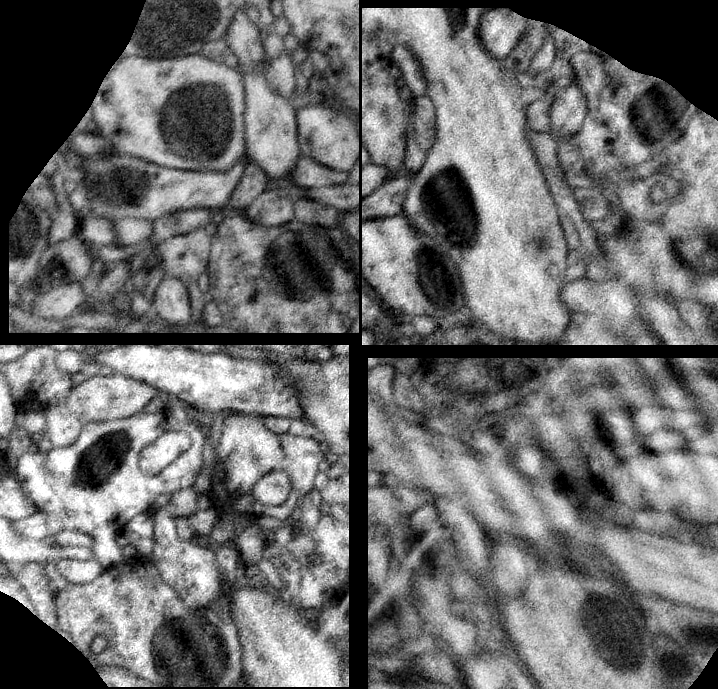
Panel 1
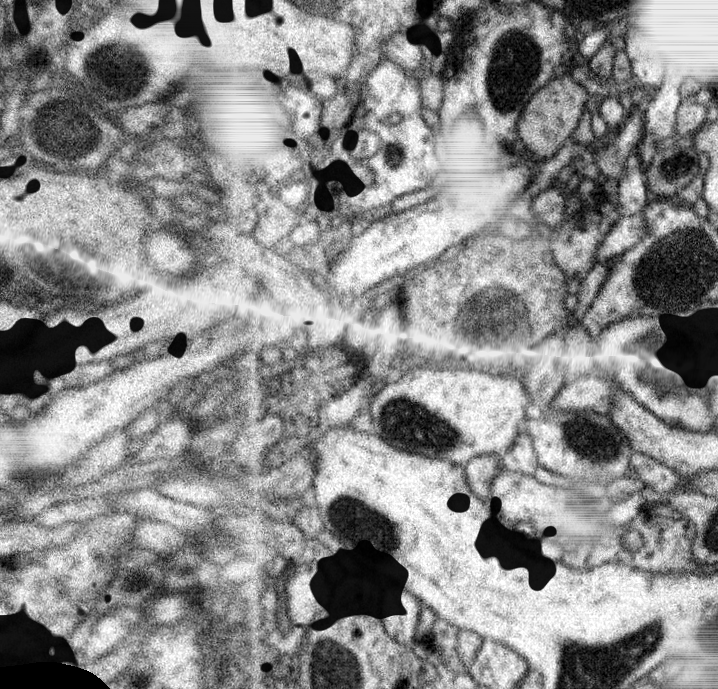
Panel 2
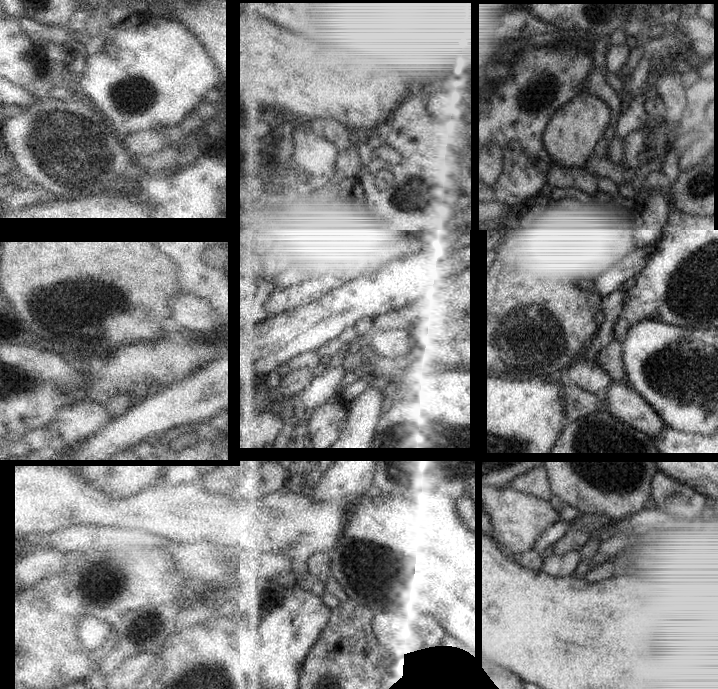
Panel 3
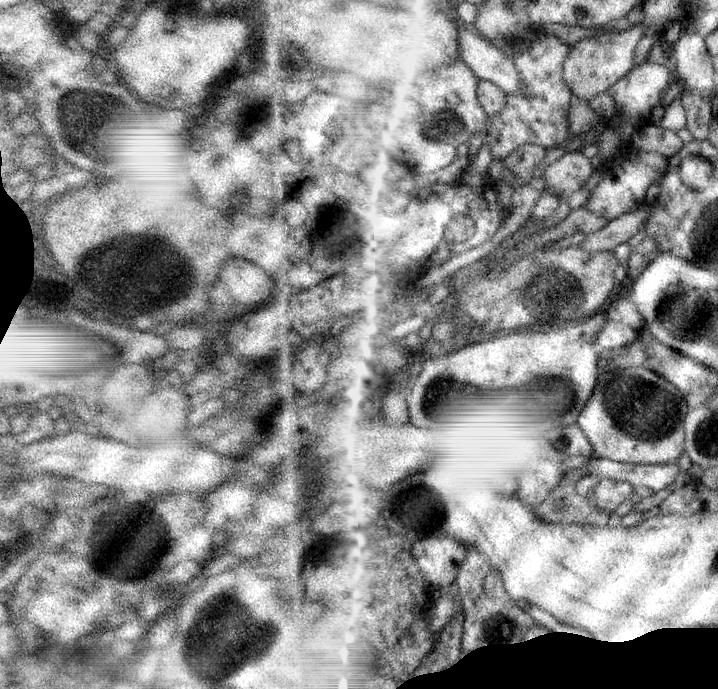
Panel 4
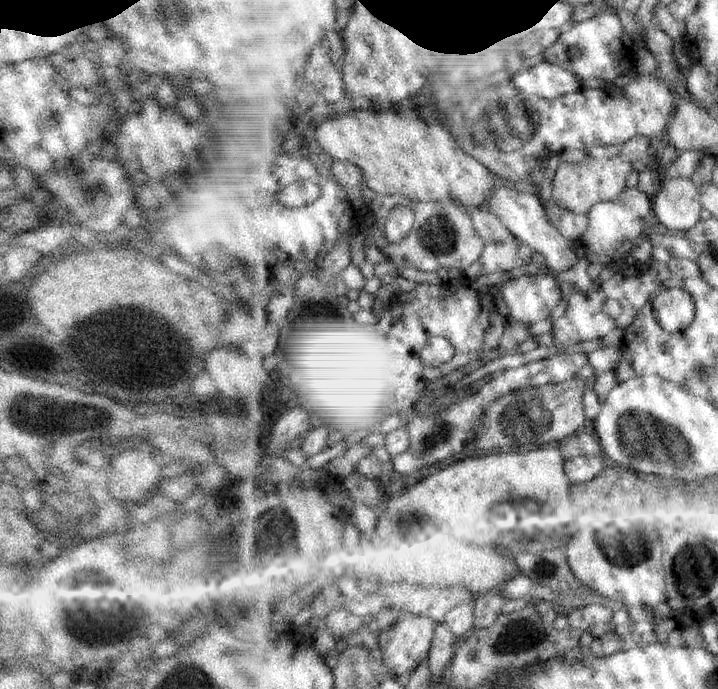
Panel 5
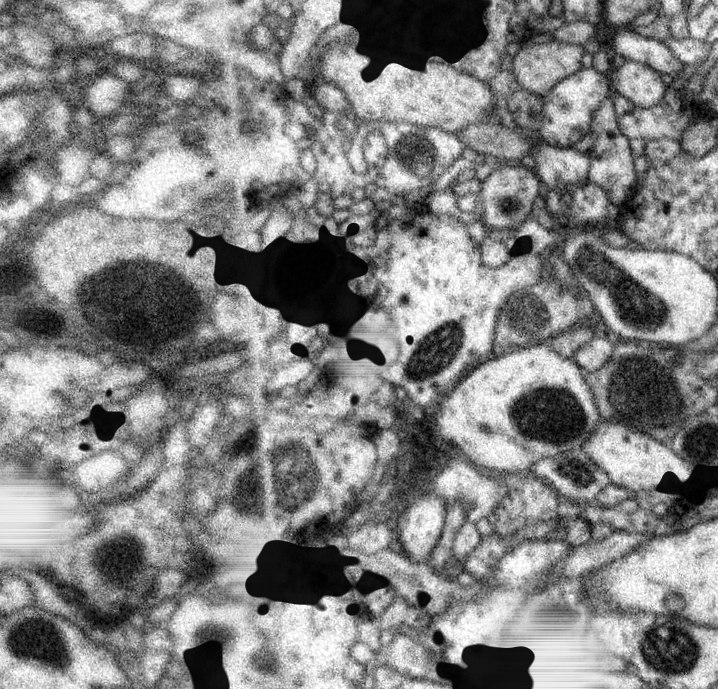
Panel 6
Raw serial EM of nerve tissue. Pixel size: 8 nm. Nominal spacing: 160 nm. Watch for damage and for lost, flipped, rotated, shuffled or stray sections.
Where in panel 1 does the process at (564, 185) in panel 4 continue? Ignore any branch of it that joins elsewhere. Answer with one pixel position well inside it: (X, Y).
(170, 302)

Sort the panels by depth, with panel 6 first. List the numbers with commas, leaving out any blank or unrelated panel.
6, 5, 4, 3, 2, 1

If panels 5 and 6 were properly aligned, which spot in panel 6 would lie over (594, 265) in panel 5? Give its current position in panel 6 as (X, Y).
(570, 150)

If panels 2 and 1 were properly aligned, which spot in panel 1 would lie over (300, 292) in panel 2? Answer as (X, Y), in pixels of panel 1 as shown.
(428, 434)

